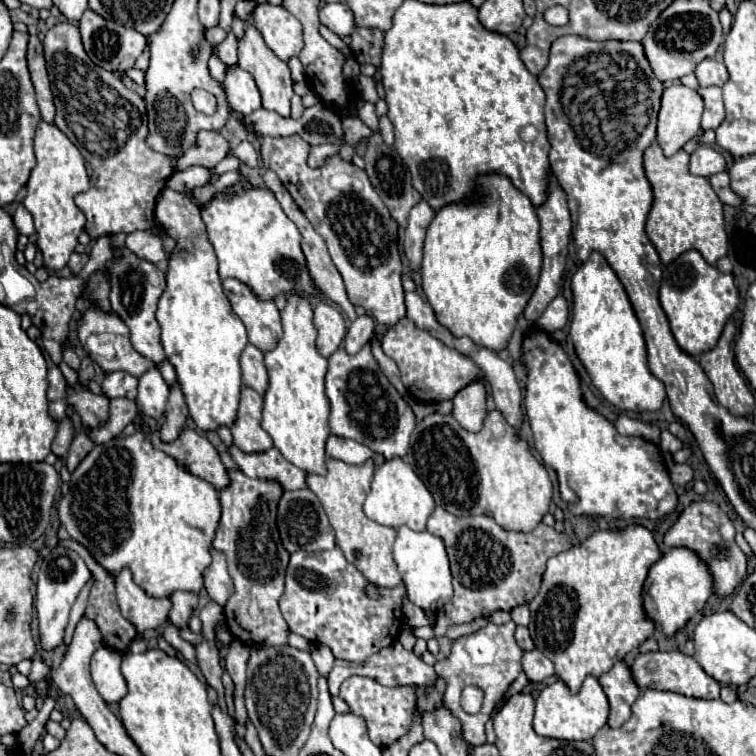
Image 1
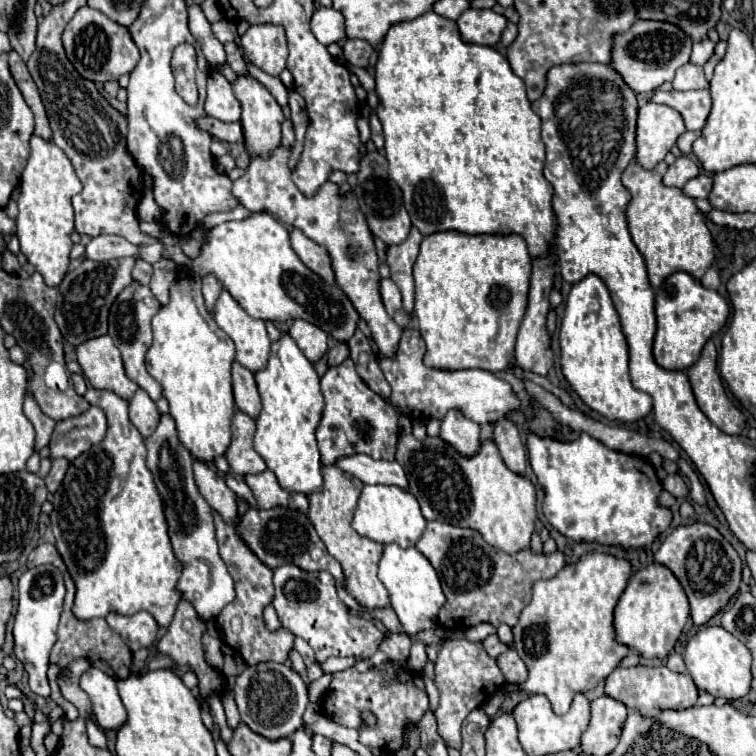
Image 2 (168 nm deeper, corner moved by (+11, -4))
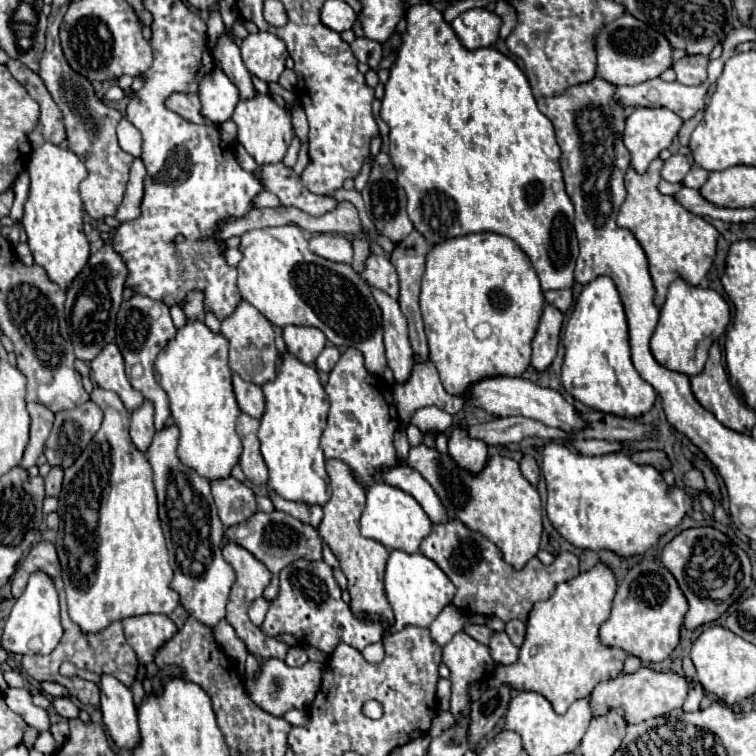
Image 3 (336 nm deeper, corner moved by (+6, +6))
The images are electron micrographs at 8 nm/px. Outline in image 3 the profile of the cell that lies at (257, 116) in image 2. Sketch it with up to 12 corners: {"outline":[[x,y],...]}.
{"outline":[[271,96],[239,102],[237,142],[257,164],[277,164],[293,138]]}

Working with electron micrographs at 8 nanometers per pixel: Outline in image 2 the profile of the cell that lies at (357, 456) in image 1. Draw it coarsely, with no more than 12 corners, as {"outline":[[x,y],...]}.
{"outline":[[366,454],[338,458],[336,466],[364,484],[404,484],[396,460],[374,460]]}

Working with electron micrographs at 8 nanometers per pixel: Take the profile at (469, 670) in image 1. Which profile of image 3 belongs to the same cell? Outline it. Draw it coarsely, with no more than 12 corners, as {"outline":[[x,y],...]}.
{"outline":[[465,632],[443,646],[451,670],[451,714],[469,714],[469,682],[497,664]]}

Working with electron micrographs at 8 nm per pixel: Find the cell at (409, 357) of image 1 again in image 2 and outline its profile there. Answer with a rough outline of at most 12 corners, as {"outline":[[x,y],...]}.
{"outline":[[418,330],[378,354],[390,400],[416,420],[460,408],[494,422],[518,408],[494,374],[428,368]]}

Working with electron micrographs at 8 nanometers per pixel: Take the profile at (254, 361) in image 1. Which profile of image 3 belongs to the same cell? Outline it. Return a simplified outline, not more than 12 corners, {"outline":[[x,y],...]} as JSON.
{"outline":[[233,376],[241,412],[261,418],[265,396],[259,386]]}

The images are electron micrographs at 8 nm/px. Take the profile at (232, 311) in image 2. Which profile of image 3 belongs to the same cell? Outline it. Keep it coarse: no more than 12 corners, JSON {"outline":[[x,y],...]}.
{"outline":[[249,302],[221,322],[229,368],[263,386],[277,376],[275,332]]}

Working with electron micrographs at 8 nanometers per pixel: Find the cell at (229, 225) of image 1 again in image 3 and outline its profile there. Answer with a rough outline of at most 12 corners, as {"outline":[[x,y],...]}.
{"outline":[[299,226],[241,236],[239,292],[383,376],[381,310]]}

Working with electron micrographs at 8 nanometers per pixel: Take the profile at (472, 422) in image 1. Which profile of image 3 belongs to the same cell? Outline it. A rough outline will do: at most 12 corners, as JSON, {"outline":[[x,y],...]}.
{"outline":[[461,426],[449,438],[449,456],[459,468],[479,474],[487,464],[485,442]]}

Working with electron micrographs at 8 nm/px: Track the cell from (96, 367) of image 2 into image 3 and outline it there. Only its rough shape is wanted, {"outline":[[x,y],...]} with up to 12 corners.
{"outline":[[115,344],[91,362],[91,378],[113,390],[127,412],[145,402],[129,386],[121,352]]}

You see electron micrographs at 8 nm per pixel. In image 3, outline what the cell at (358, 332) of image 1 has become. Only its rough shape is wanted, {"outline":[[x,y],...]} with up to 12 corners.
{"outline":[[333,344],[323,348],[315,360],[319,372],[331,372],[339,350]]}

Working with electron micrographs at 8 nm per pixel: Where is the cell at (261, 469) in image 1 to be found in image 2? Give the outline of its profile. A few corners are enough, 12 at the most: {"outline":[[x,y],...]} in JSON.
{"outline":[[272,470],[244,476],[260,508],[308,510],[308,498],[280,486]]}

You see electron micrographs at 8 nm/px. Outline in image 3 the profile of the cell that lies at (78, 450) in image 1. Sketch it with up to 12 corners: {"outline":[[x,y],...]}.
{"outline":[[63,470],[45,476],[45,496],[59,496]]}

